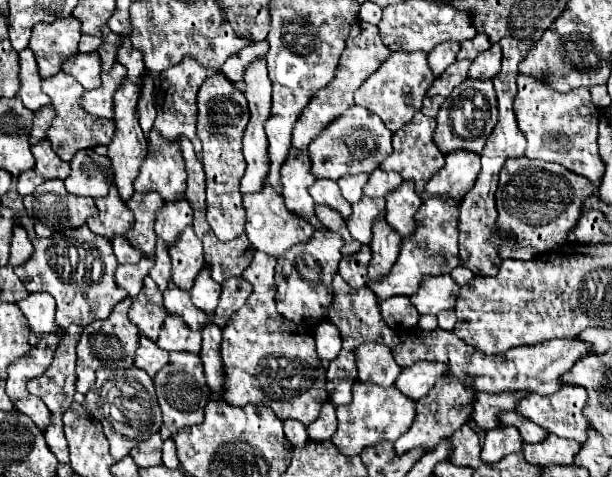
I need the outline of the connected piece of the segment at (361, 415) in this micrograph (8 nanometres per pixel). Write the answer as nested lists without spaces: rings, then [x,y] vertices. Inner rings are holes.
[[[353,384],[353,400],[335,408],[337,412],[337,432],[331,436],[331,442],[341,448],[345,456],[359,456],[365,448],[377,446],[379,442],[395,442],[397,436],[409,430],[413,422],[415,402],[403,396],[395,386],[381,388],[375,384]]]

